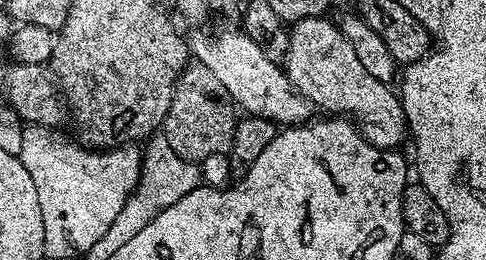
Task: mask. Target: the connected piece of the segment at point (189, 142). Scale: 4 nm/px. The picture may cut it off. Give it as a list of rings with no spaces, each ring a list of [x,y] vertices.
[[[198,61],[190,62],[173,87],[171,105],[163,124],[167,145],[188,163],[200,164],[201,159],[209,159],[212,155],[224,156],[233,144],[233,131],[237,128],[233,110],[235,104],[215,74]]]

